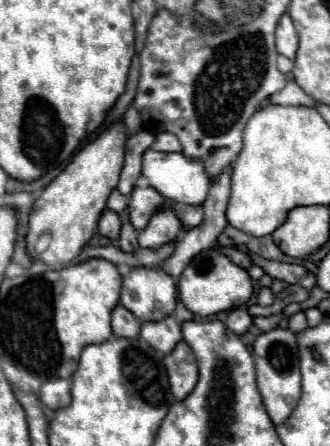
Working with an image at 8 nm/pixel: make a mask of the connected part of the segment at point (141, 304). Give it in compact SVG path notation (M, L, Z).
M133 267L123 279L121 305L127 307L143 323L163 321L175 313L175 281L155 267Z

